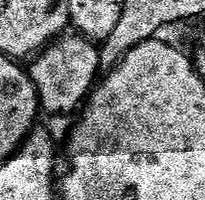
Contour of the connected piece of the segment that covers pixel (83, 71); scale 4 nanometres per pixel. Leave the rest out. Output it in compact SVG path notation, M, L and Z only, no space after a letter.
M64 35L53 41L30 65L36 98L40 101L43 112L75 114L85 104L88 94L97 84L96 72L102 69L100 50L93 42L79 35L68 36Z

